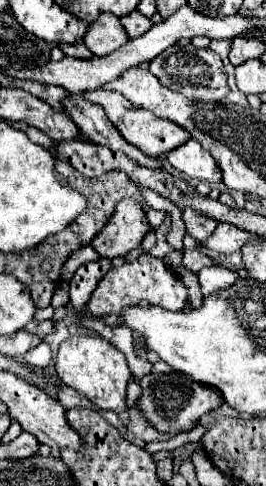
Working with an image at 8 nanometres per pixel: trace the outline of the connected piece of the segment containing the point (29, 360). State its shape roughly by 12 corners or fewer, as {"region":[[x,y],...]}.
{"region":[[46,343],[30,349],[24,363],[32,369],[44,369],[52,361]]}

